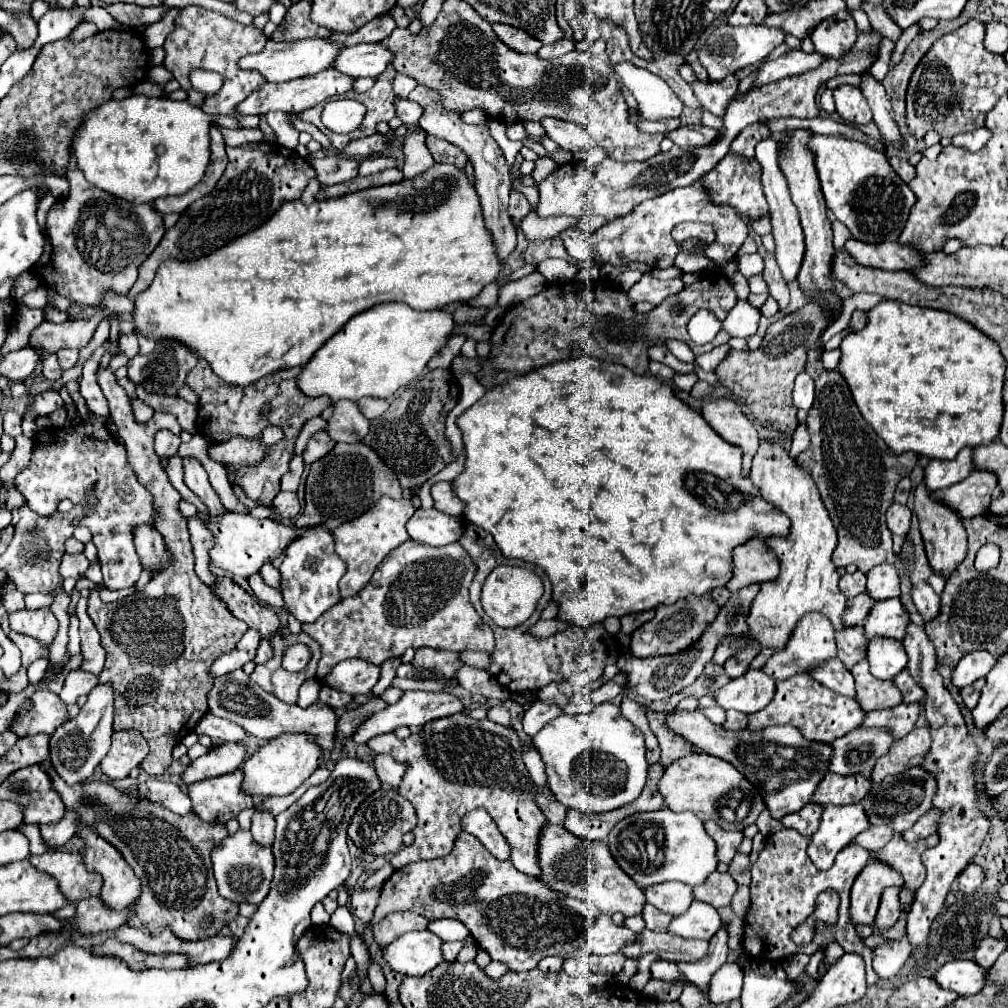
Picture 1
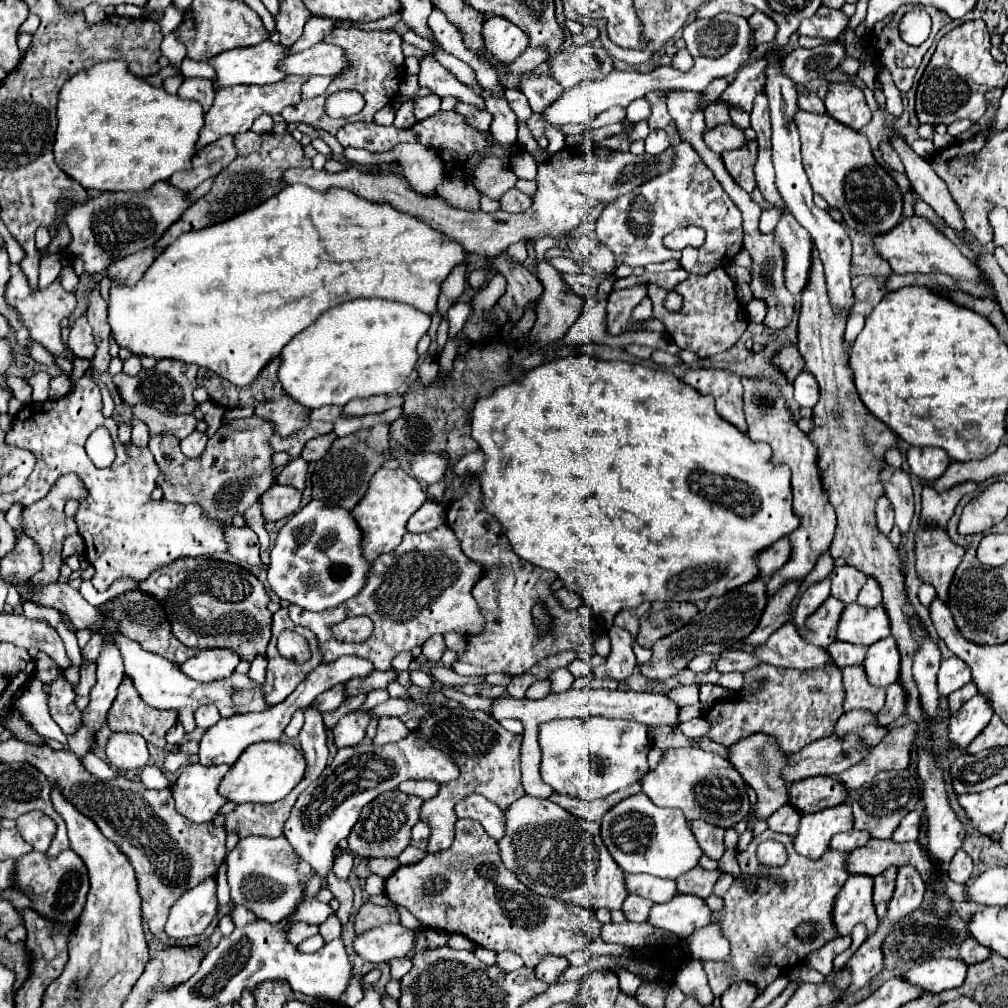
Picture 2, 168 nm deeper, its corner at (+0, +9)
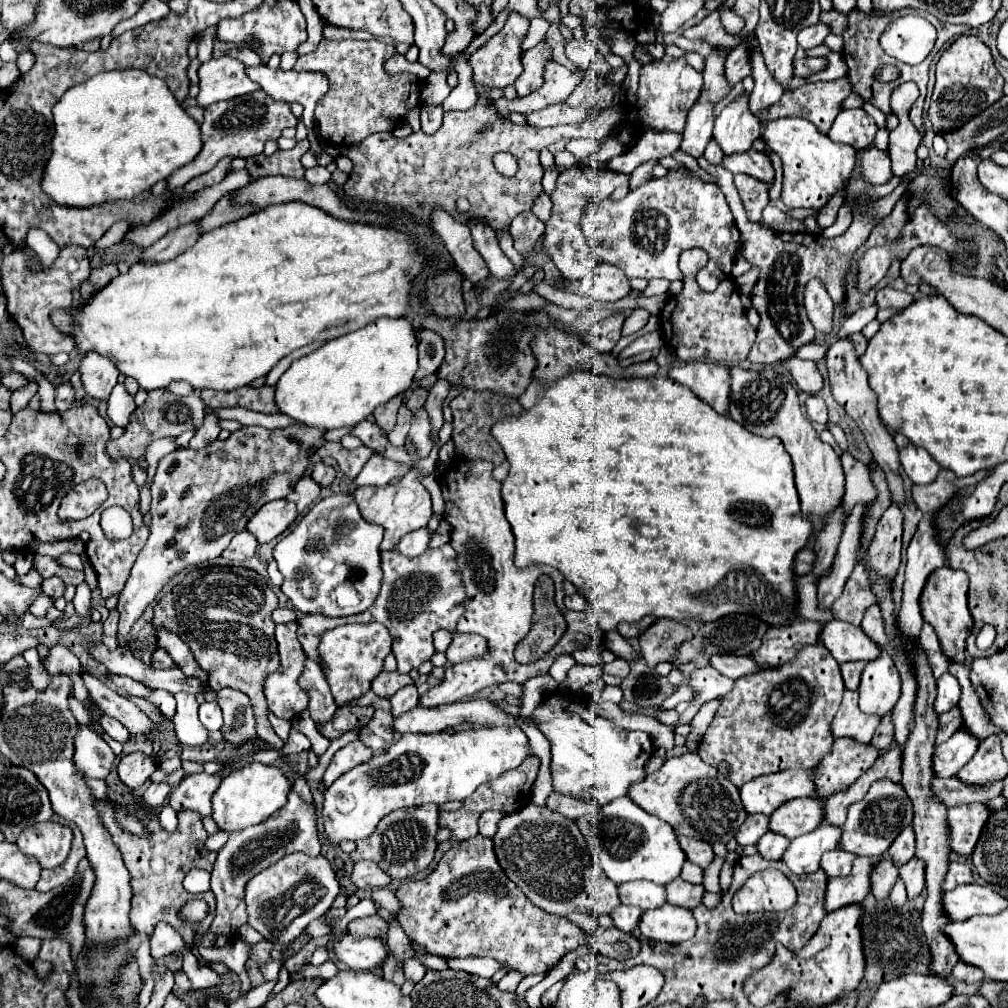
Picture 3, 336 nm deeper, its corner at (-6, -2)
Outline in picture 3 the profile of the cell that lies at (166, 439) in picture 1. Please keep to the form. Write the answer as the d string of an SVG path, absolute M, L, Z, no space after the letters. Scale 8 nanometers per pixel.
M242 427L234 431L226 441L212 441L206 449L194 451L194 449L176 449L168 453L164 459L160 459L154 483L152 483L152 525L150 525L150 537L140 551L130 579L124 587L124 591L118 597L118 647L128 649L128 639L132 625L144 609L160 595L162 587L178 575L184 567L192 563L202 563L214 557L220 557L220 553L228 547L232 537L246 529L248 517L254 517L254 513L274 499L284 499L296 485L296 481L302 477L306 465L308 465L308 449L322 445L322 429L316 427L286 427L286 429L266 429L266 427Z

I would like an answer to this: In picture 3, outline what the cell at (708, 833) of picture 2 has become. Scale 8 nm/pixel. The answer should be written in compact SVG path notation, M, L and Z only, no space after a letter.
M680 835L678 841L680 841L680 847L684 849L688 861L700 865L702 869L706 869L716 857L714 851L712 851L712 845L706 843L706 841L700 841L700 839L694 839L694 837L684 837L684 835Z

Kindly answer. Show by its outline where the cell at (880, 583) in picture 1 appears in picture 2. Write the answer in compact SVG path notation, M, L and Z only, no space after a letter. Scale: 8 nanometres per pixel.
M868 578L868 582L864 584L864 588L858 594L856 600L860 606L864 608L876 608L882 602L882 592L878 592L878 582L874 582L874 578Z

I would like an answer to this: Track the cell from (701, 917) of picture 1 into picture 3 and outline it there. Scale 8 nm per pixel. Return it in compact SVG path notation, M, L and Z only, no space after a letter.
M664 905L660 909L646 911L638 925L642 937L660 943L684 943L696 933L696 919L690 909L680 909L676 905Z

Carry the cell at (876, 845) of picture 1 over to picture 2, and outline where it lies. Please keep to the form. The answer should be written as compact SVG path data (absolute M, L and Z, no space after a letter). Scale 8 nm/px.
M858 830L840 832L830 840L830 848L840 852L850 852L850 850L856 850L858 846L864 846L868 840L870 840L870 834L862 834Z

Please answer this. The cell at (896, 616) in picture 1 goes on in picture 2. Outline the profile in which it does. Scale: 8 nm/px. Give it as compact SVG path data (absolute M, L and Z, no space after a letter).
M856 602L844 606L836 626L836 640L870 646L886 636L890 636L890 622L886 622L882 604L878 610L862 610Z

